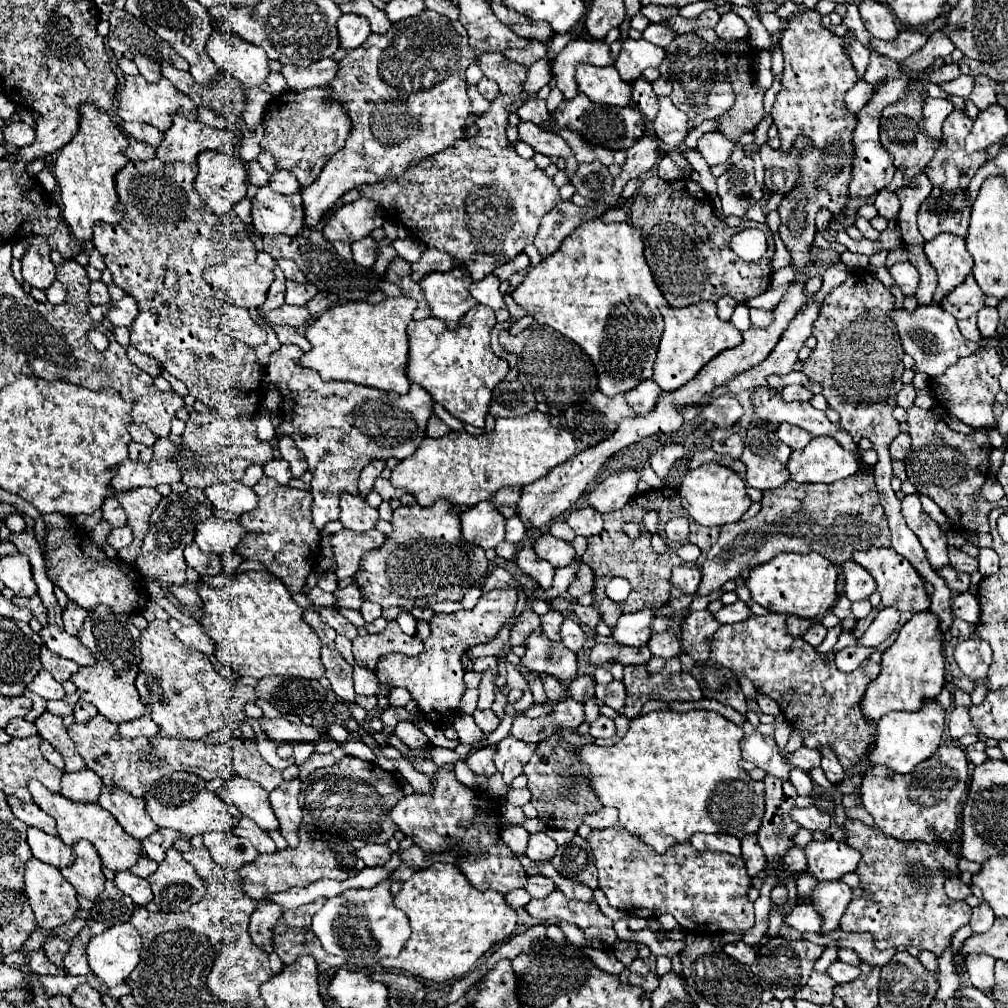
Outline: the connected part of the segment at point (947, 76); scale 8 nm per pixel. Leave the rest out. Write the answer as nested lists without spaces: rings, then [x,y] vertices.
[[[950,62],[950,64],[944,64],[940,66],[938,70],[934,70],[932,74],[928,74],[928,80],[934,82],[934,84],[944,84],[944,82],[950,82],[954,78],[960,76],[960,70],[958,70],[958,64]]]

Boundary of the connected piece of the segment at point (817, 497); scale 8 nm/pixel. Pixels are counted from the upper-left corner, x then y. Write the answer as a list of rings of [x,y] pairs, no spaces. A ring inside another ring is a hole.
[[[858,470],[854,476],[834,484],[816,486],[800,486],[798,482],[788,480],[780,488],[764,490],[762,510],[754,518],[720,528],[720,538],[710,548],[706,562],[700,568],[702,582],[696,596],[710,594],[728,580],[734,580],[742,568],[770,562],[780,552],[818,552],[832,564],[840,566],[852,558],[852,552],[870,546],[890,546],[888,522],[880,510],[880,500],[876,498],[874,474],[860,474]],[[828,504],[832,504],[832,512],[828,510]]]

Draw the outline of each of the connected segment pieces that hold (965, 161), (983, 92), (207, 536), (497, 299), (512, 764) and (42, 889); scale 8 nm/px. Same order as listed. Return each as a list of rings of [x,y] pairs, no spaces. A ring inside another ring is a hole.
[[[954,110],[944,120],[944,142],[938,148],[938,152],[932,158],[932,162],[926,166],[926,176],[942,192],[964,192],[968,188],[972,176],[976,174],[976,170],[984,164],[984,150],[976,152],[976,154],[966,154],[966,150],[964,150],[964,140],[968,136],[970,128],[972,128],[972,120],[960,110]]]
[[[976,76],[974,78],[974,88],[972,88],[972,94],[968,96],[968,100],[972,100],[980,110],[984,110],[990,104],[998,102],[996,88],[998,88],[998,82],[990,80],[988,76]]]
[[[214,516],[198,522],[194,530],[194,542],[200,546],[200,550],[218,556],[232,552],[244,538],[244,528],[238,520],[222,520]]]
[[[488,274],[486,278],[470,284],[470,294],[484,306],[490,306],[492,310],[506,308],[504,298],[500,294],[500,280],[494,274]]]
[[[508,760],[508,762],[504,764],[502,774],[504,774],[504,780],[506,780],[506,785],[508,787],[511,787],[511,783],[516,776],[522,774],[522,770],[524,770],[524,766],[522,766],[518,760]]]
[[[30,858],[26,862],[26,872],[24,872],[24,890],[30,900],[30,906],[36,914],[38,928],[56,928],[62,924],[68,924],[72,920],[72,914],[78,910],[78,900],[76,900],[76,890],[70,886],[70,882],[64,880],[58,868],[40,862],[36,858]]]

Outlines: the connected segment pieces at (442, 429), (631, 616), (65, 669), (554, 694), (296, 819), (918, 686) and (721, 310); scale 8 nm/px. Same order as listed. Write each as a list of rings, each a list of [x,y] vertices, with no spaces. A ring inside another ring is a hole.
[[[430,416],[428,426],[426,426],[426,436],[430,436],[430,438],[440,438],[440,436],[446,436],[448,432],[450,432],[450,428],[448,428],[438,416]]]
[[[642,608],[636,612],[622,614],[616,630],[612,630],[612,636],[618,644],[628,644],[628,646],[644,646],[648,644],[648,638],[652,636],[652,620],[660,614],[656,608]]]
[[[42,646],[42,652],[40,652],[40,658],[42,658],[42,668],[48,670],[54,680],[58,682],[64,682],[68,680],[74,672],[78,672],[78,664],[72,662],[72,660],[64,660],[64,658],[58,658],[54,652],[50,652],[46,646]]]
[[[546,676],[546,678],[542,678],[542,684],[544,684],[544,690],[546,690],[546,696],[548,696],[552,702],[556,702],[556,700],[562,698],[562,684],[560,684],[558,678]]]
[[[300,778],[284,780],[276,790],[270,792],[272,810],[280,822],[280,834],[286,838],[288,846],[298,844],[298,826],[302,820],[302,810],[298,804],[302,782]]]
[[[914,614],[902,628],[896,642],[882,654],[882,670],[878,678],[866,688],[862,698],[862,714],[878,722],[892,710],[916,712],[924,700],[936,700],[944,686],[944,656],[942,656],[942,632],[938,630],[936,616]]]
[[[724,296],[716,304],[718,304],[718,316],[722,320],[730,320],[730,316],[732,316],[732,312],[734,312],[734,308],[736,308],[738,302],[734,298],[730,298],[730,296]]]

